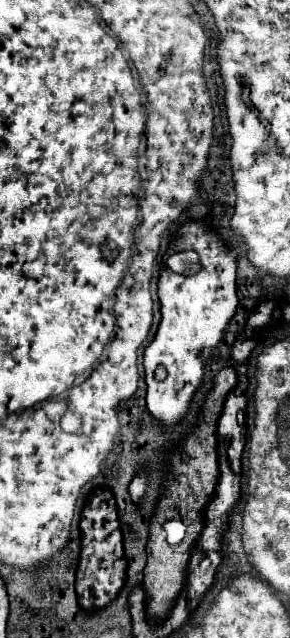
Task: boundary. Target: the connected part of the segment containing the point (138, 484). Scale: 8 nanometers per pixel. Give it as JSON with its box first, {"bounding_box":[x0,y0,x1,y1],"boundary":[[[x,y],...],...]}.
{"bounding_box":[129,475,147,503],"boundary":[[[137,475],[137,477],[131,481],[131,485],[129,485],[131,499],[133,499],[135,503],[139,503],[139,501],[143,499],[145,491],[147,491],[147,479],[145,479],[145,475]]]}

